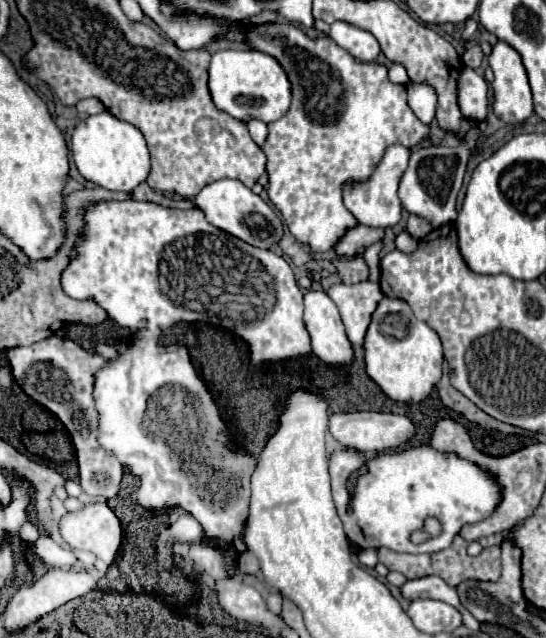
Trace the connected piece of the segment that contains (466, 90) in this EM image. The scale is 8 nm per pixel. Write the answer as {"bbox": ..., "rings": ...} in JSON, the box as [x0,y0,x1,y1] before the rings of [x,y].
{"bbox":[459,67,491,121],"rings":[[[465,67],[459,77],[459,109],[467,121],[485,121],[491,107],[491,89],[485,77],[477,75],[473,69]]]}

